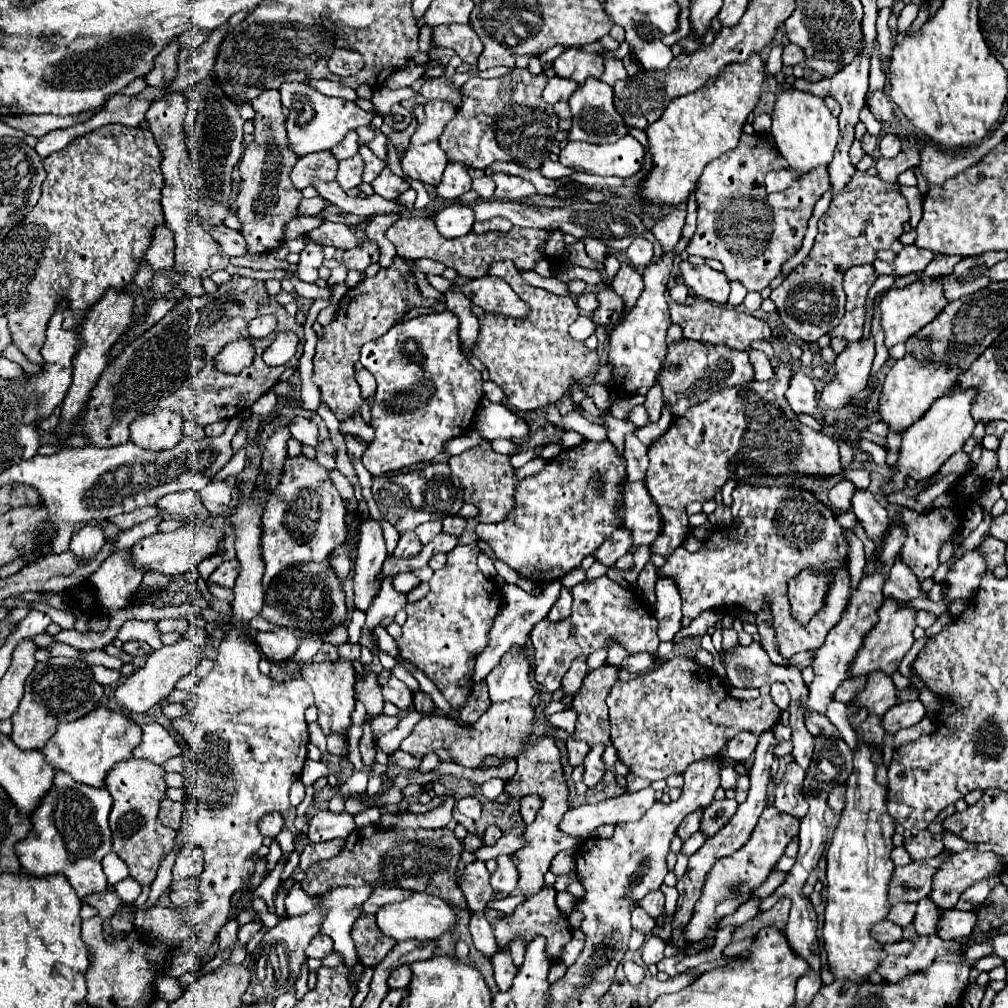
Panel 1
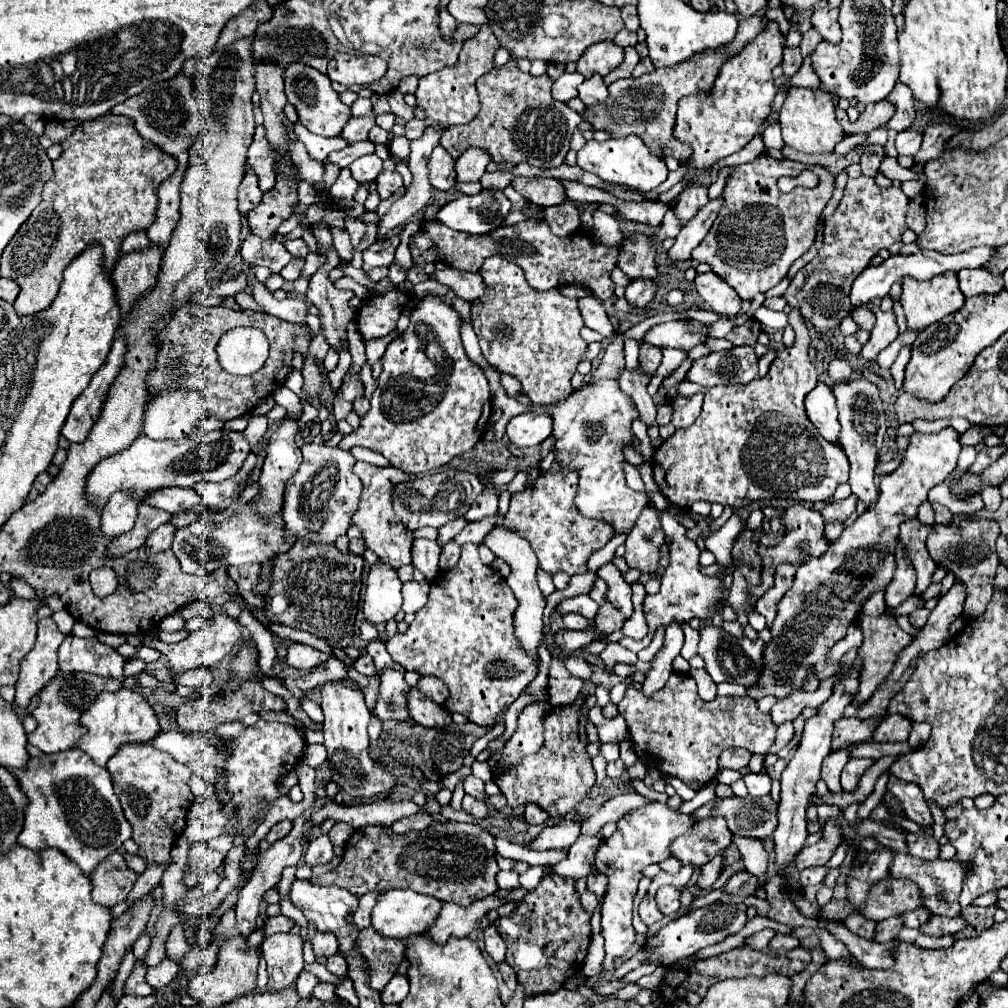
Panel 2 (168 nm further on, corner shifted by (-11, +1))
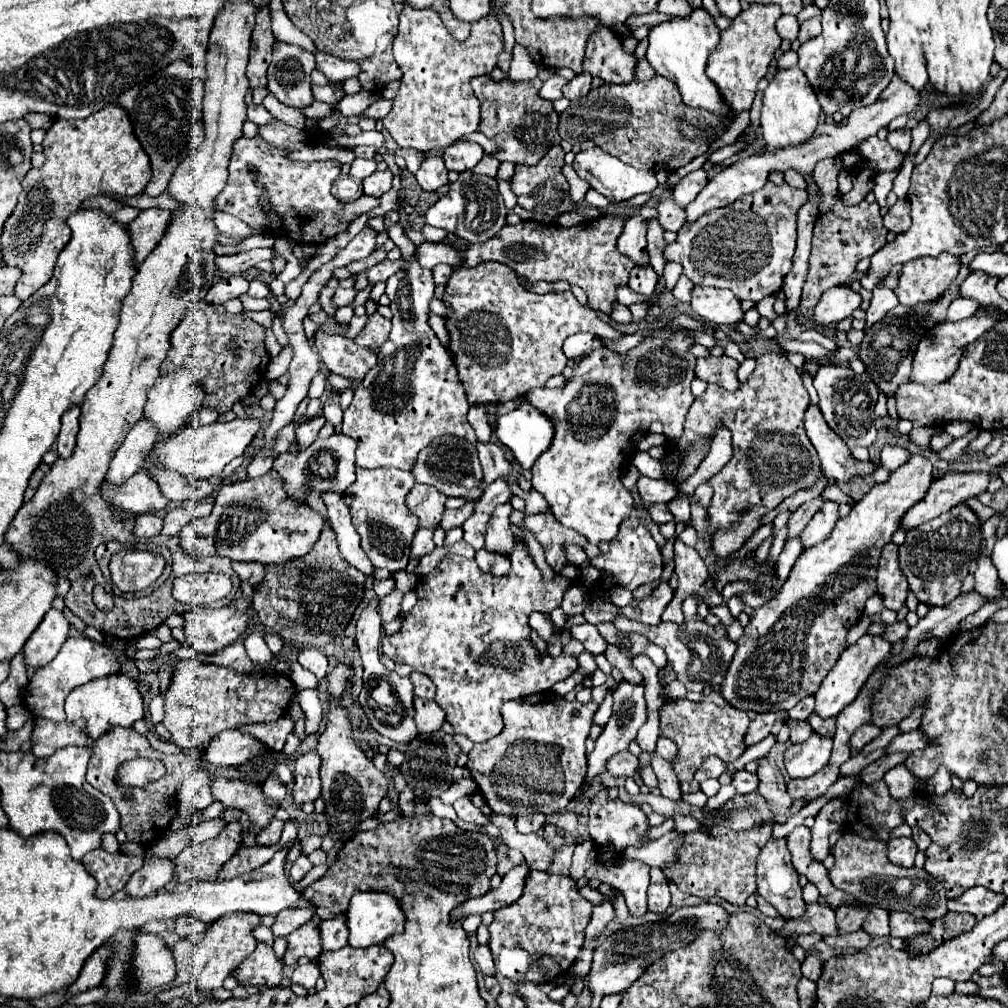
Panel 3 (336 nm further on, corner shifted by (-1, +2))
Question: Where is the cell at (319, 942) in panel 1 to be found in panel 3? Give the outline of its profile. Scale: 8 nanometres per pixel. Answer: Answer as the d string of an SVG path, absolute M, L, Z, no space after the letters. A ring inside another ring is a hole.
M309 922L297 932L291 932L287 938L287 950L285 950L285 964L291 966L295 964L301 956L307 956L309 960L317 958L321 954L321 940L317 932L317 922Z

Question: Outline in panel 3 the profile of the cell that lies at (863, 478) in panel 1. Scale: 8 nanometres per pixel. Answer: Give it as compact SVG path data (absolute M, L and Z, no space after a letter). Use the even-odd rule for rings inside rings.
M885 446L881 452L881 466L885 466L887 470L897 470L901 464L907 464L907 460L911 452L901 448L901 446Z

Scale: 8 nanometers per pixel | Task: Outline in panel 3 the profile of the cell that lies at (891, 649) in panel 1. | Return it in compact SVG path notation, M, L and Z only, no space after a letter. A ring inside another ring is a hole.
M861 636L853 646L849 646L839 660L835 662L835 666L829 670L829 674L821 680L819 690L815 692L815 714L819 718L835 718L845 706L849 706L857 694L861 692L861 688L865 686L865 680L873 674L873 670L883 662L883 658L889 654L891 644L887 640L883 640L881 636Z

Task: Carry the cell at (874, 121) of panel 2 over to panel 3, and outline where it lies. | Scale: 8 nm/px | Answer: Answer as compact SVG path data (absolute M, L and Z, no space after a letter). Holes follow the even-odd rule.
M893 76L889 88L885 88L885 92L881 94L881 100L877 100L877 104L853 110L853 116L849 116L849 120L845 120L841 126L835 126L833 122L821 122L817 126L813 138L803 142L803 144L785 146L785 148L779 148L775 152L769 152L769 150L757 152L757 154L751 154L751 156L745 156L745 158L737 160L735 164L723 168L721 172L717 172L709 180L709 184L699 192L699 196L693 200L693 204L687 206L687 222L697 220L699 216L703 216L709 210L723 208L723 206L739 200L745 194L761 190L771 172L785 172L785 170L791 168L791 170L799 172L803 178L807 178L813 172L813 168L819 160L839 156L841 152L845 152L845 148L853 148L853 144L857 144L857 140L865 140L869 136L875 136L881 128L889 126L889 122L893 118L897 118L901 114L911 114L917 106L919 106L919 92L913 90L899 76Z

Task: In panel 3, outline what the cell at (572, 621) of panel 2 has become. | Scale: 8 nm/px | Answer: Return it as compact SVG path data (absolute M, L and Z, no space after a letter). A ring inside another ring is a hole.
M579 624L579 626L573 626L571 628L571 634L585 646L587 652L591 654L605 654L607 650L607 642L603 640L603 636L597 632L597 628L593 624Z

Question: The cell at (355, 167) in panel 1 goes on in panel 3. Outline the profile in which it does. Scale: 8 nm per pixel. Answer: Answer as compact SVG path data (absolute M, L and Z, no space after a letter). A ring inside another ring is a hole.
M357 158L357 160L351 164L351 172L349 172L349 176L363 180L363 178L371 176L375 170L377 170L377 162L375 162L375 158L371 158L371 160Z

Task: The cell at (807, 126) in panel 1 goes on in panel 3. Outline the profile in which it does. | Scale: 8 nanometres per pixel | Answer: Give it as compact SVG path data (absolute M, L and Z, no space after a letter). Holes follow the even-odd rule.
M777 68L773 80L763 92L763 106L761 106L761 132L765 138L765 146L760 152L769 150L775 152L783 144L799 144L801 140L809 140L819 124L821 106L817 102L817 94L811 88L807 76L795 68Z

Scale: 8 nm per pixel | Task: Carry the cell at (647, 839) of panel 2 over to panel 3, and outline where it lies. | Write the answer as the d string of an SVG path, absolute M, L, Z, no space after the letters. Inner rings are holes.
M601 788L589 804L589 836L597 846L609 846L615 844L617 852L623 852L625 846L641 846L645 844L645 832L649 828L647 818L643 814L643 810L637 804L631 802L623 802L619 798L611 800L607 796L607 788Z

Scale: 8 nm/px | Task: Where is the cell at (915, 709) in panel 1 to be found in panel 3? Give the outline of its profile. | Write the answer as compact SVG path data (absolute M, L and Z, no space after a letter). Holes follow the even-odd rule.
M865 724L865 726L861 726L861 728L857 728L857 732L849 738L849 748L851 748L851 756L857 756L859 752L861 752L861 748L869 742L869 740L873 740L873 738L877 738L881 734L881 728L877 728L877 726L873 726L873 724Z

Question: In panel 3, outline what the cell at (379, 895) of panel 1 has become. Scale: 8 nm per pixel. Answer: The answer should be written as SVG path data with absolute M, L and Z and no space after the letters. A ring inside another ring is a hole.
M345 916L333 918L333 920L321 920L319 922L319 936L321 936L321 950L331 952L339 950L347 944L349 932L345 932Z

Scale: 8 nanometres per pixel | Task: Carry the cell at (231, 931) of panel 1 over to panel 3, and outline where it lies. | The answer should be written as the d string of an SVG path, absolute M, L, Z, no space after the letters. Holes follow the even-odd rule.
M317 750L297 756L295 766L293 766L293 778L295 778L293 798L295 798L297 806L301 806L307 800L319 798L319 792L321 792L319 766L321 766L321 758L319 758Z

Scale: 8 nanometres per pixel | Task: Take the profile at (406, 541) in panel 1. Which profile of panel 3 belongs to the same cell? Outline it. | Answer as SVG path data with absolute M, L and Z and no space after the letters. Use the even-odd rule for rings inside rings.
M421 528L417 532L417 536L413 538L413 548L411 548L411 556L413 558L421 558L421 556L429 554L435 548L433 532L435 532L435 528Z

